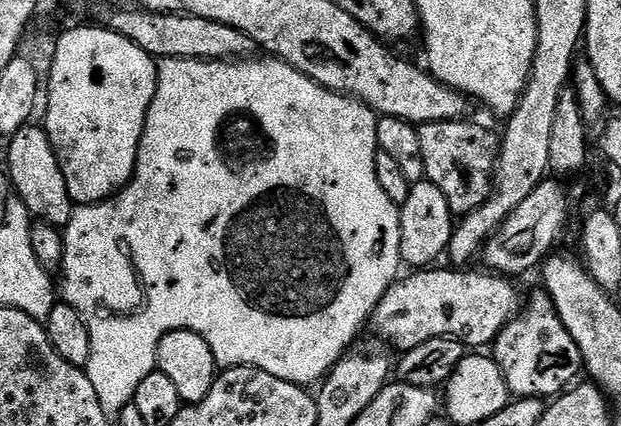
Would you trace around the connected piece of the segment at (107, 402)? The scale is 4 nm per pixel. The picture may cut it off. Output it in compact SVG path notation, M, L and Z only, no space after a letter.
M243 57L237 61L227 61L225 59L164 59L158 63L158 84L156 93L152 97L152 105L146 114L146 124L144 133L140 137L140 145L136 153L136 165L134 166L134 176L129 183L122 188L116 195L104 200L103 203L87 203L75 206L72 217L64 229L62 240L64 241L64 261L60 272L62 279L61 302L72 305L80 317L84 317L84 325L88 325L88 333L92 337L92 353L88 353L88 361L85 365L88 381L92 381L92 389L96 389L96 397L102 399L102 406L107 409L117 409L134 402L136 389L158 366L158 342L168 333L173 331L191 331L204 341L208 341L208 349L212 349L212 357L219 368L227 367L255 367L264 369L264 373L272 373L272 377L280 377L289 383L299 385L317 384L329 375L338 360L351 350L352 344L359 338L358 330L362 326L367 326L368 320L373 316L376 305L384 297L384 293L399 278L398 267L403 266L402 254L400 253L400 207L399 204L384 193L380 186L380 181L376 178L376 153L378 152L378 138L376 129L378 128L379 116L370 108L365 107L360 99L352 99L348 95L340 95L337 91L330 91L326 87L321 87L316 81L312 81L304 73L297 71L292 65L288 65L283 59L273 57Z

